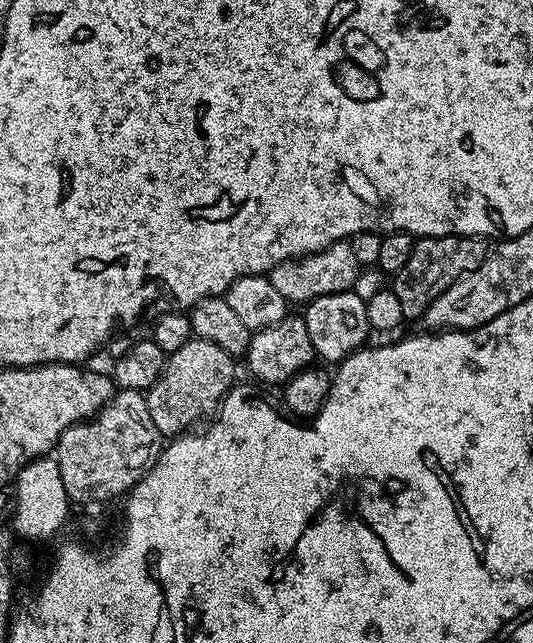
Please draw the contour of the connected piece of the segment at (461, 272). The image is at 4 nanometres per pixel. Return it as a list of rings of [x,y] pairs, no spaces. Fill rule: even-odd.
[[[426,236],[417,239],[412,245],[406,266],[402,266],[402,270],[398,270],[390,280],[392,292],[398,294],[405,321],[419,321],[434,298],[438,298],[438,294],[454,286],[454,282],[458,282],[466,274],[478,270],[489,251],[489,245],[475,236]]]

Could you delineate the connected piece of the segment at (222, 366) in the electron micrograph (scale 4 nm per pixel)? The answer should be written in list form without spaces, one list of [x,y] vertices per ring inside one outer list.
[[[190,338],[176,352],[167,357],[164,372],[152,387],[147,389],[146,399],[154,426],[166,438],[175,438],[195,429],[203,416],[211,417],[220,407],[224,395],[233,387],[234,357],[209,339]]]

